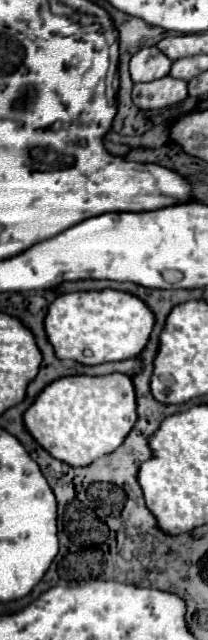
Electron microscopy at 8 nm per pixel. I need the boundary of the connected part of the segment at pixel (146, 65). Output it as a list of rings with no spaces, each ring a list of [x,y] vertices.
[[[142,47],[132,59],[130,59],[130,75],[134,83],[142,81],[154,81],[168,75],[172,61],[162,55],[156,47]]]

